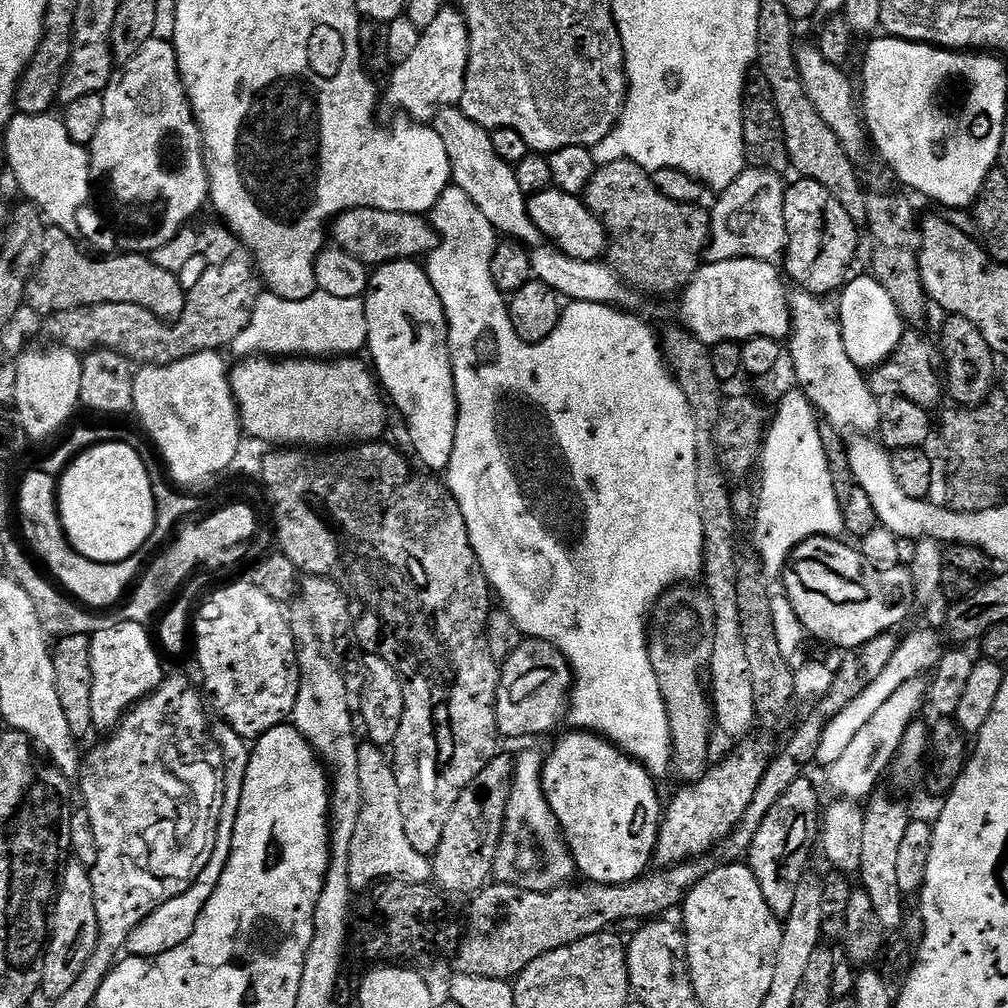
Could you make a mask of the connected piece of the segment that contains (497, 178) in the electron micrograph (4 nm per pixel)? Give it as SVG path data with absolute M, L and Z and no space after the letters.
M458 106L439 112L434 127L438 138L442 138L442 143L446 145L446 154L450 158L451 183L470 194L474 206L478 206L478 210L490 218L497 233L504 235L505 232L509 241L519 242L529 249L541 247L545 243L544 235L530 218L528 202L524 191L518 186L515 167L498 158L491 131L478 126L478 122L470 122L470 118L466 118Z

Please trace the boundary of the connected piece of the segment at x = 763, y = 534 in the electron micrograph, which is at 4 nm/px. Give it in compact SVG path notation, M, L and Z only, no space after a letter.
M799 390L786 393L781 398L776 412L774 408L770 427L764 438L762 449L764 477L760 480L760 492L758 488L758 503L754 513L757 548L755 551L758 553L765 577L779 577L788 567L788 557L792 555L795 548L802 542L811 539L812 536L836 538L844 532L844 513L842 505L835 497L833 483L830 480L826 454L823 452L822 439L819 438L819 424L820 420L816 409Z

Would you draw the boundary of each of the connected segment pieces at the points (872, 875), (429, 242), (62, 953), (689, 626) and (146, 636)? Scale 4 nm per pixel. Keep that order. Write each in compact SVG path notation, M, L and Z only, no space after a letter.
M883 790L877 791L867 801L864 808L864 821L862 822L862 858L858 879L861 880L862 890L870 894L870 902L874 902L874 910L878 918L882 918L885 930L896 928L904 920L904 903L906 897L902 890L898 890L898 853L900 843L906 834L906 826L910 823L908 808L891 800Z
M373 208L346 210L336 217L330 225L330 240L335 247L369 266L389 264L395 260L427 258L438 243L431 219L414 212L391 212Z
M68 862L60 873L60 886L50 912L50 935L42 961L44 973L40 979L43 995L55 998L66 994L82 974L82 966L90 962L98 942L98 914L94 910L92 873L79 862Z
M677 586L669 588L655 605L650 616L650 639L648 653L654 666L654 674L662 690L662 698L668 707L670 728L672 730L672 751L674 753L674 772L684 782L695 782L710 767L708 760L708 739L714 732L714 709L706 687L706 673L714 654L714 606L708 593L700 586Z
M120 620L113 622L110 630L98 630L91 633L90 714L92 728L100 731L100 734L111 733L112 729L124 719L124 715L132 705L145 700L166 679L166 671L164 672L163 666L160 665L161 653L154 643L153 633L151 636L148 631L145 625Z

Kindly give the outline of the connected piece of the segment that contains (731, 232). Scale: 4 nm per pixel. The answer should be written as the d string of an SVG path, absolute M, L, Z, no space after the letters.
M745 167L744 173L725 192L719 193L716 205L711 205L712 230L710 243L706 249L709 261L732 259L758 259L776 262L785 255L788 246L786 214L784 213L785 177L769 168Z

